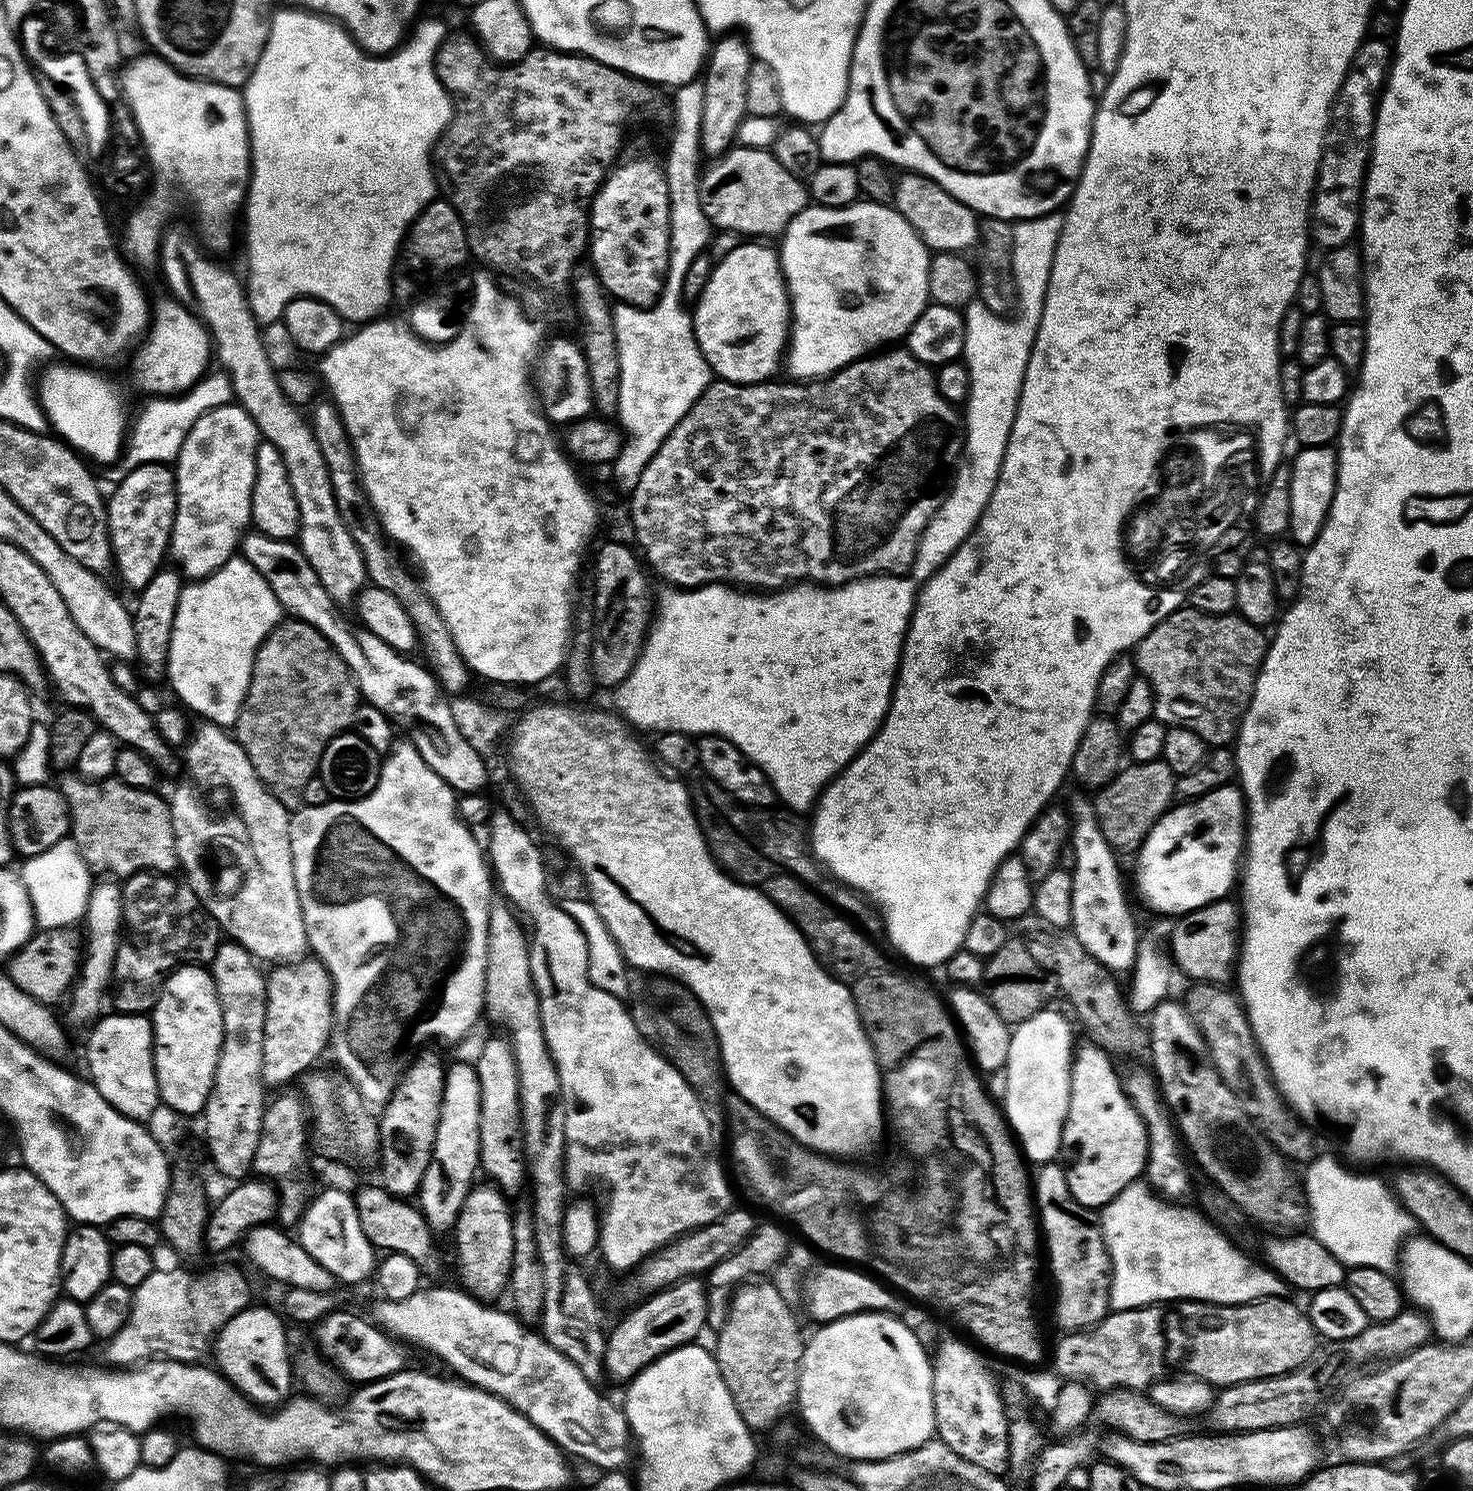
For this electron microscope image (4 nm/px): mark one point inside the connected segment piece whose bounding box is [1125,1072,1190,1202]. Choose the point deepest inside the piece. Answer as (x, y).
(1166, 1173)

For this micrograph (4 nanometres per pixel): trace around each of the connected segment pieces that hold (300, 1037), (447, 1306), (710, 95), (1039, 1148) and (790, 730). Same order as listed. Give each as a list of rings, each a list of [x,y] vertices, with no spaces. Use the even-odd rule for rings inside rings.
[[[316,958],[281,963],[267,973],[266,1026],[262,1038],[265,1087],[301,1077],[330,1044],[332,1034],[332,975]]]
[[[424,1286],[401,1300],[380,1298],[376,1304],[376,1312],[397,1337],[406,1336],[429,1348],[442,1363],[449,1364],[457,1372],[455,1375],[461,1381],[480,1388],[483,1392],[494,1394],[511,1408],[518,1409],[535,1428],[545,1432],[569,1457],[577,1456],[578,1459],[600,1468],[599,1470],[623,1469],[628,1460],[628,1447],[631,1449],[634,1444],[632,1429],[628,1426],[628,1417],[624,1415],[623,1407],[617,1401],[615,1404],[614,1401],[607,1400],[596,1389],[597,1385],[588,1380],[586,1374],[582,1374],[582,1370],[578,1370],[578,1366],[570,1362],[570,1358],[554,1350],[554,1346],[550,1346],[539,1331],[531,1332],[528,1329],[531,1327],[521,1323],[511,1311],[508,1313],[500,1308],[492,1308],[496,1306],[477,1300],[471,1292],[465,1292],[463,1287],[455,1287]]]
[[[724,34],[711,45],[702,68],[705,105],[702,106],[700,151],[716,158],[733,147],[738,126],[746,116],[746,77],[753,62],[747,39],[740,34]]]
[[[1052,1006],[1044,1008],[1038,1014],[1034,1014],[1034,1018],[1026,1018],[1026,1022],[1012,1028],[1010,1054],[1003,1066],[1003,1071],[1007,1074],[1007,1090],[1002,1101],[1005,1119],[1017,1136],[1025,1157],[1029,1161],[1034,1160],[1033,1163],[1036,1164],[1053,1161],[1061,1151],[1061,1132],[1069,1110],[1069,1092],[1072,1085],[1072,1024],[1062,1013],[1055,1012],[1054,1009]]]
[[[881,574],[879,576],[863,576],[861,580],[848,580],[844,584],[837,584],[835,586],[821,586],[811,582],[796,582],[791,586],[785,586],[779,590],[741,590],[736,586],[729,586],[726,584],[705,584],[702,588],[677,588],[675,586],[665,587],[665,592],[659,593],[658,599],[654,604],[654,619],[651,621],[648,635],[644,638],[644,647],[640,650],[640,656],[636,660],[636,664],[632,668],[632,672],[620,684],[617,684],[614,689],[616,695],[615,711],[633,729],[636,728],[657,728],[660,734],[668,732],[682,732],[687,734],[697,734],[701,737],[705,736],[721,736],[723,740],[728,740],[734,747],[747,758],[752,764],[756,764],[764,772],[764,777],[768,783],[772,785],[779,803],[785,809],[791,810],[797,814],[804,814],[815,805],[816,801],[820,799],[820,794],[824,788],[835,776],[839,776],[843,772],[844,767],[847,766],[851,760],[854,759],[858,753],[864,749],[872,737],[875,736],[877,729],[880,728],[881,722],[884,720],[885,714],[888,712],[888,707],[892,702],[892,689],[895,688],[896,674],[900,666],[900,653],[904,650],[904,637],[908,635],[908,625],[912,618],[912,609],[916,606],[916,597],[918,595],[917,585],[912,585],[910,581],[903,580],[897,574]]]

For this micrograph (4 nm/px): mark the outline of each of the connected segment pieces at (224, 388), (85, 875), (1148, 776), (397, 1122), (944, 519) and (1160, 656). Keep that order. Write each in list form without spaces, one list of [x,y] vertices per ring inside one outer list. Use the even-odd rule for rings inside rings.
[[[226,374],[220,376],[205,375],[203,380],[188,389],[187,392],[175,396],[157,396],[145,399],[144,409],[136,416],[136,421],[131,421],[130,431],[124,444],[124,449],[119,459],[119,471],[129,472],[143,464],[171,465],[178,458],[182,450],[182,442],[186,442],[186,434],[210,410],[223,404],[233,403],[232,383]]]
[[[65,838],[42,854],[27,857],[23,864],[22,879],[32,903],[35,923],[44,930],[76,926],[76,923],[79,925],[88,908],[94,873],[82,858],[74,841]]]
[[[1163,759],[1145,764],[1132,762],[1129,765],[1129,768],[1122,769],[1120,773],[1117,771],[1094,796],[1096,817],[1102,834],[1106,842],[1120,854],[1132,854],[1139,849],[1149,830],[1173,807],[1172,795],[1175,794],[1178,783],[1176,773],[1170,770]]]
[[[424,1050],[411,1061],[396,1095],[387,1101],[379,1113],[380,1149],[378,1165],[382,1172],[381,1185],[389,1193],[401,1198],[411,1197],[419,1191],[422,1175],[433,1153],[441,1114],[441,1096],[444,1093],[445,1061]]]
[[[1049,214],[1019,221],[1013,227],[1011,275],[1014,300],[1018,305],[1013,320],[1008,320],[1010,318],[1007,315],[992,313],[981,302],[972,302],[963,309],[962,362],[968,367],[970,390],[962,412],[962,459],[955,469],[954,479],[940,509],[932,515],[932,521],[920,533],[914,549],[916,572],[920,578],[931,576],[944,565],[944,561],[955,554],[966,537],[975,530],[984,507],[992,497],[1006,442],[1010,438],[1012,415],[1016,413],[1020,401],[1026,366],[1030,362],[1034,338],[1042,318],[1054,250],[1063,225],[1063,215]]]
[[[1191,606],[1177,607],[1175,611],[1166,617],[1162,622],[1158,622],[1150,630],[1150,634],[1146,634],[1140,639],[1139,644],[1134,649],[1136,655],[1136,668],[1141,677],[1148,681],[1152,687],[1154,694],[1154,716],[1161,724],[1174,728],[1185,728],[1186,730],[1194,730],[1194,734],[1198,734],[1198,738],[1202,738],[1204,743],[1215,748],[1223,748],[1231,745],[1236,739],[1236,735],[1240,733],[1240,723],[1243,722],[1244,716],[1248,712],[1248,707],[1252,701],[1252,695],[1256,689],[1256,675],[1260,673],[1260,665],[1264,662],[1264,654],[1266,651],[1266,636],[1264,640],[1265,629],[1258,624],[1252,624],[1249,620],[1245,620],[1239,614],[1212,615],[1210,613],[1201,612],[1199,609]]]

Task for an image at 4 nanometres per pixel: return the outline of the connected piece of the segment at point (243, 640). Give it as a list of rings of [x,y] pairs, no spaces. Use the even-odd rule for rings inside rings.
[[[240,554],[233,555],[217,572],[185,583],[176,607],[172,645],[168,651],[170,667],[166,672],[181,700],[179,703],[204,716],[200,718],[205,721],[231,729],[248,693],[260,643],[276,629],[281,619],[282,609],[274,590]]]

